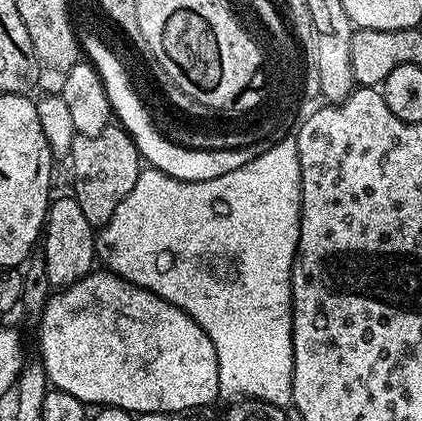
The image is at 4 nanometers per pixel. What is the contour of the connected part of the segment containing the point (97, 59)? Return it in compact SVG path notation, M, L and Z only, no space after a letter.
M85 37L85 43L81 46L82 52L86 55L86 58L92 63L93 67L99 73L101 80L104 83L104 88L107 91L108 101L111 102L112 111L114 113L114 118L118 121L118 124L124 128L126 132L132 137L136 142L137 151L140 152L144 162L149 164L154 170L161 171L163 173L167 173L168 176L175 177L176 180L183 181L191 181L194 183L195 181L211 181L212 178L223 177L226 173L231 173L235 167L239 167L239 165L243 165L243 163L247 164L249 159L253 159L255 155L259 155L264 148L250 147L247 151L233 151L231 153L228 149L225 148L217 148L215 153L193 153L193 151L189 151L189 153L185 153L185 151L181 151L181 149L177 149L177 147L171 147L169 143L165 143L153 129L151 129L151 125L149 125L149 121L147 121L147 115L145 115L145 111L141 109L141 105L137 99L133 96L133 91L129 89L129 85L127 85L127 77L128 75L123 75L123 71L121 71L121 67L119 67L119 63L103 49L103 45L95 39L95 37Z

